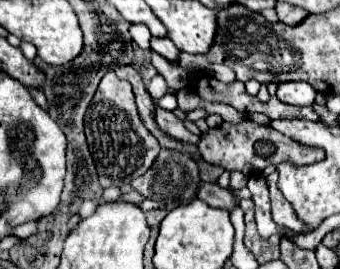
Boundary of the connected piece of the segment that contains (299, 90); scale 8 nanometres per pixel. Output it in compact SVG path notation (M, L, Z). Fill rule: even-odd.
M283 82L277 88L277 98L295 106L311 106L315 100L315 90L307 82Z

